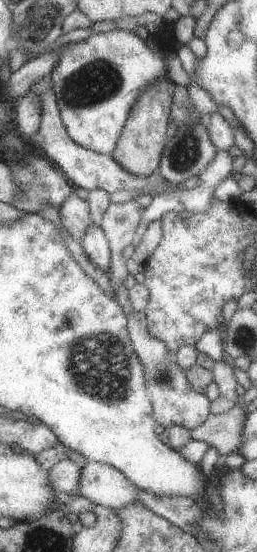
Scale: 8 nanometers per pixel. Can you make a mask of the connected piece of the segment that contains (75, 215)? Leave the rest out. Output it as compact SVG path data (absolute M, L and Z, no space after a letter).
M71 192L59 209L65 230L71 234L73 240L81 244L86 230L92 222L87 201Z

